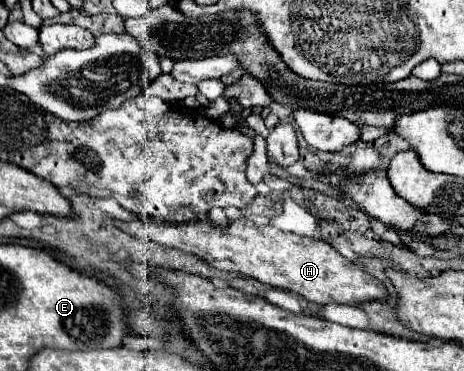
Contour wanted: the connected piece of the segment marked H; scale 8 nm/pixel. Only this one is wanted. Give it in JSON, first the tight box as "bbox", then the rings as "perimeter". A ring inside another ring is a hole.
{"bbox":[115,217,387,305],"perimeter":[[[135,217],[131,221],[115,221],[115,225],[121,231],[135,235],[139,239],[149,239],[153,243],[191,253],[215,269],[241,273],[265,285],[297,293],[307,301],[319,305],[327,303],[357,305],[361,301],[381,299],[387,293],[381,281],[373,279],[361,267],[339,255],[327,241],[287,233],[273,225],[255,225],[251,221],[237,219],[231,221],[227,227],[217,227],[207,217],[177,225],[155,225]]]}

